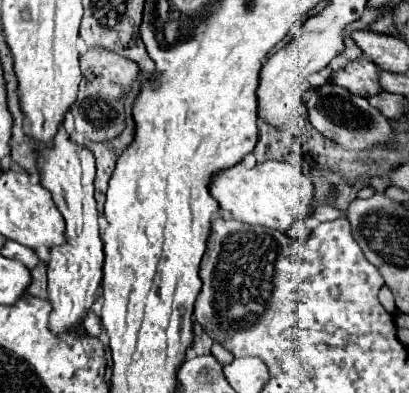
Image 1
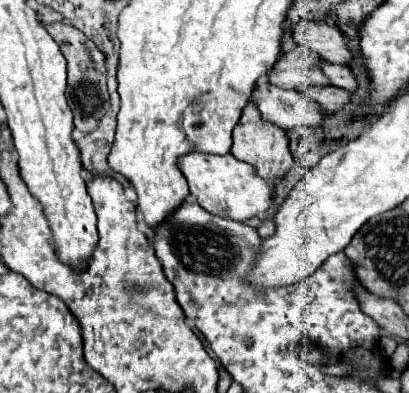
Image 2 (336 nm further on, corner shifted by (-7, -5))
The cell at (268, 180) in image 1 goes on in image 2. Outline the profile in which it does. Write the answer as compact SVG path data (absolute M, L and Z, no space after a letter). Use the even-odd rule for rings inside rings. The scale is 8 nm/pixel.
M188 153L180 157L180 171L188 179L192 197L210 211L212 215L232 219L232 221L248 221L250 217L264 217L274 201L274 185L256 175L256 169L244 161L238 161L234 155L208 155L208 153Z

